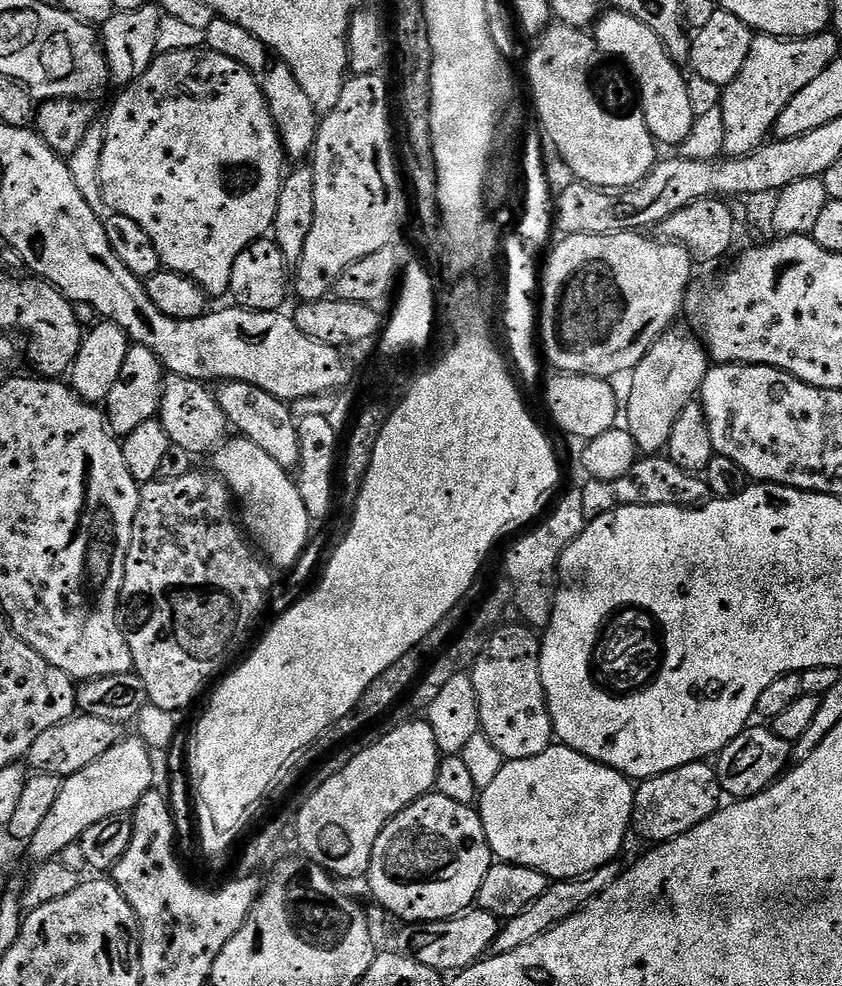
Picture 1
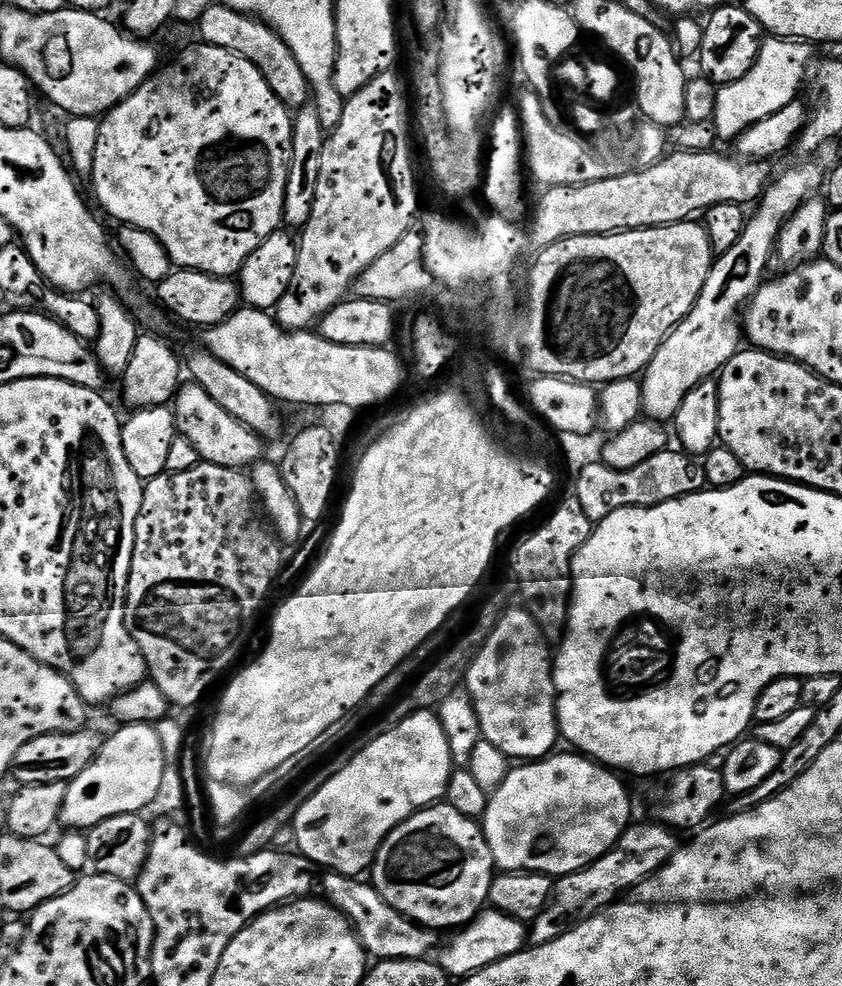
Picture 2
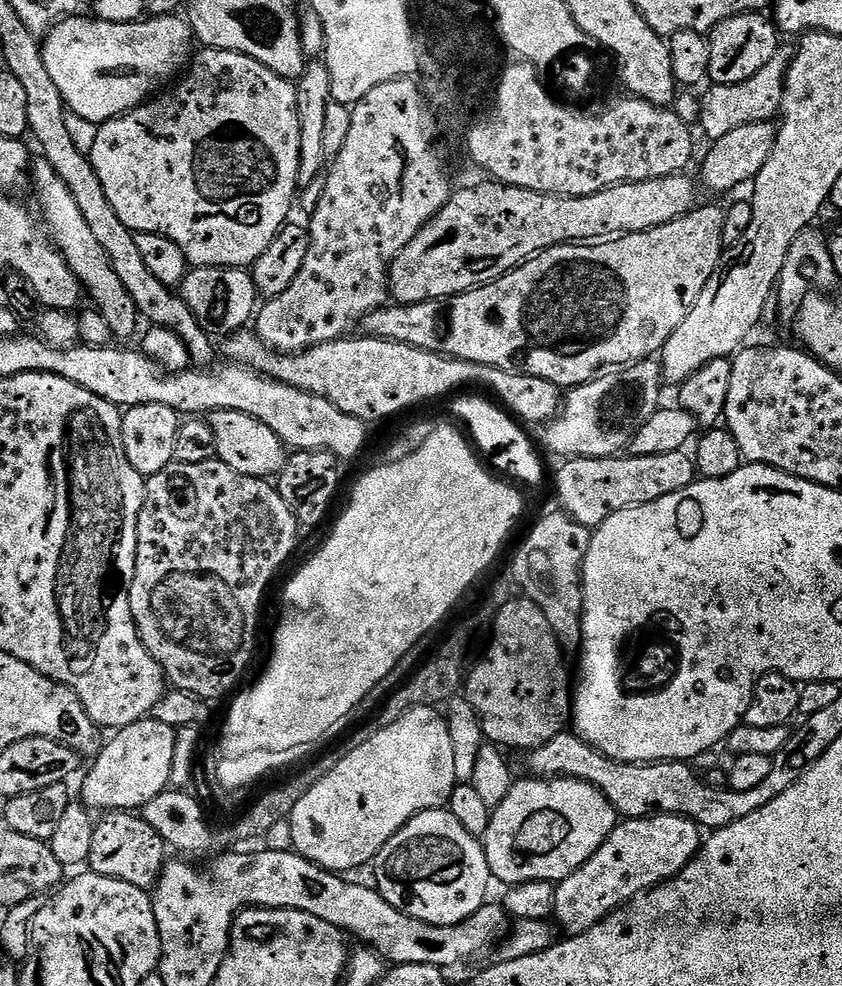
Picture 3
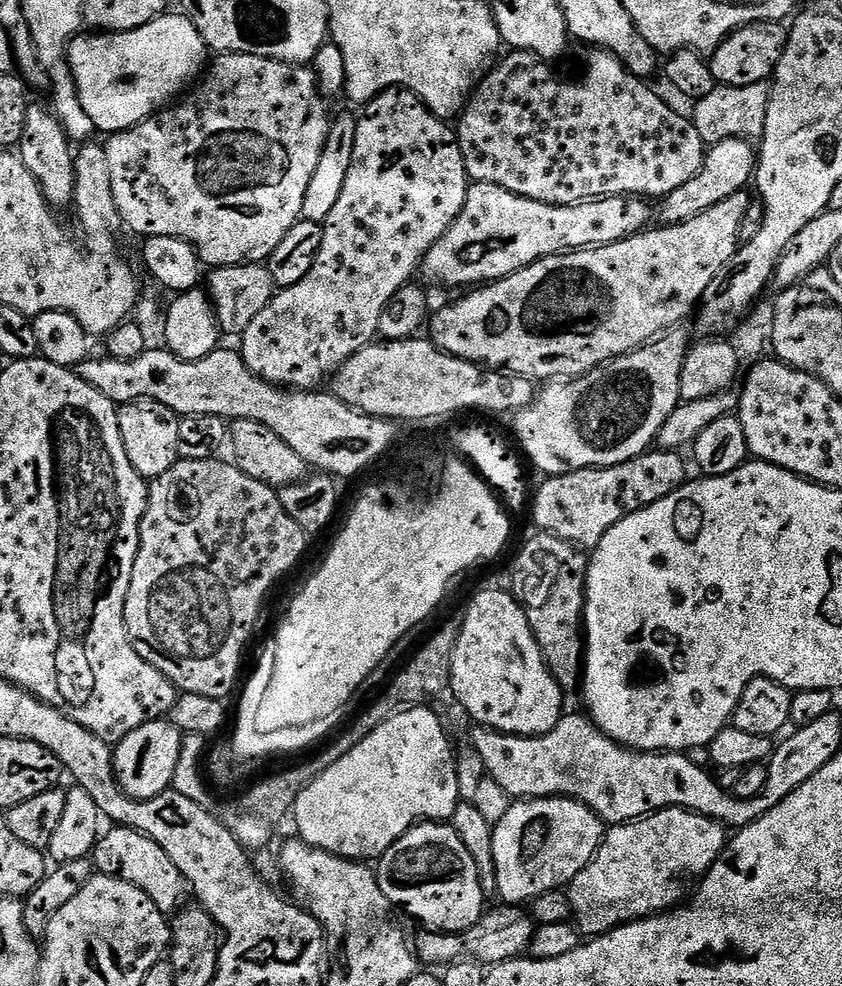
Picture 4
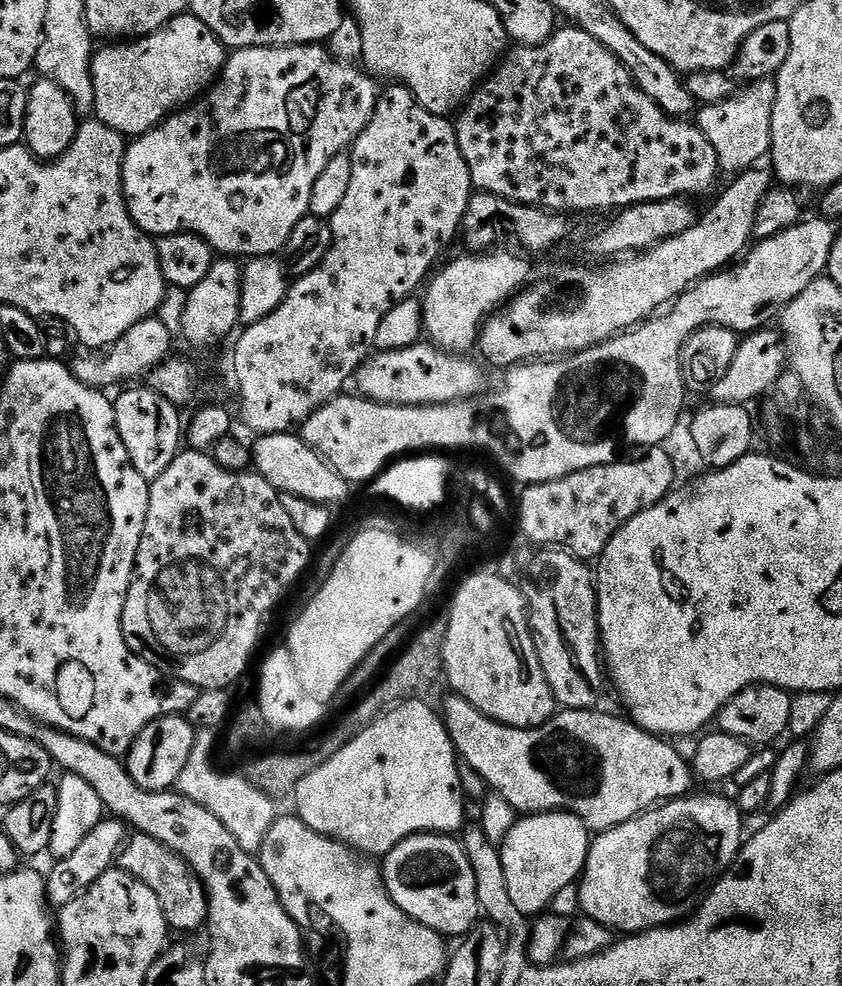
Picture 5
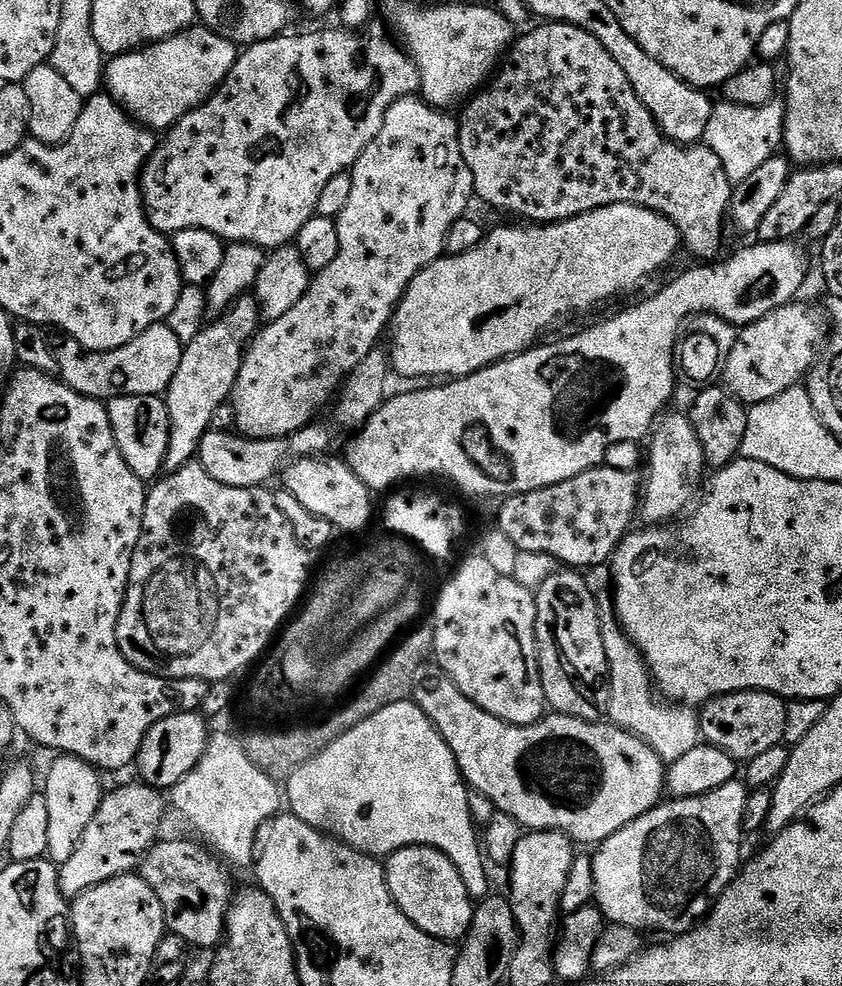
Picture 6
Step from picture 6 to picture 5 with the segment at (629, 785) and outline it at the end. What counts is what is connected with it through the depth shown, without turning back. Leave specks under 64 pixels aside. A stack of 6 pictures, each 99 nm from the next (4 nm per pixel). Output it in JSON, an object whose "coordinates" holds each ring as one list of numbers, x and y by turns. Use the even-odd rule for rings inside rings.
{"coordinates":[[448,694,442,707,444,725,456,748,457,757,469,764,497,796,506,798,517,813,572,812,593,833,609,832,643,812,669,800,687,797,694,785,689,761,677,754,667,739,643,732,623,715,611,716,591,708,570,708,557,711,540,728,511,728,484,716,466,698]]}

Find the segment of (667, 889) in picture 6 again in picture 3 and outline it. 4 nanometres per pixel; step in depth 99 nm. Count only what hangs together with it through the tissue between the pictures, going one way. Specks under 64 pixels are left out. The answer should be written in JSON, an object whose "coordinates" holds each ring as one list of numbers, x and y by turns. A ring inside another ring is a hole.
{"coordinates":[[642,816,617,823,615,830,602,842,602,846,574,874,556,884,556,910,554,920,565,928,569,937,580,936,600,924,617,908,623,908,644,892,651,892,659,884,673,880,691,862,702,843,702,829,687,816]]}

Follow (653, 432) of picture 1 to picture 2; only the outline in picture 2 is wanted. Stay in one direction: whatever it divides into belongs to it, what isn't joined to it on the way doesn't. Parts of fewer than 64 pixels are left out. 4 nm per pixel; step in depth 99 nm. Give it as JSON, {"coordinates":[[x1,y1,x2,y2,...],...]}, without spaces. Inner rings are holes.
{"coordinates":[[796,164,793,168,788,168,784,173,777,175,769,183,764,195,760,197,755,205,754,211,748,216,748,225,742,230,742,238,730,250,719,253,718,259,713,263,712,272,706,278,706,286,702,286,702,294,698,302,686,314,686,318,676,327,673,332,662,342,662,346,654,354,654,358,642,373,642,402,644,403,642,412,649,420,657,422,675,421,678,414,678,406,682,406,686,394,698,386,698,382,713,379,724,367,730,358,734,358,742,348,742,316,744,309,748,306,748,301,765,283,766,275,764,271,768,268,768,259,773,259,776,240,780,237,780,231,784,229,784,222,789,220,807,200,813,199,812,192,825,183,826,176,816,164]]}

